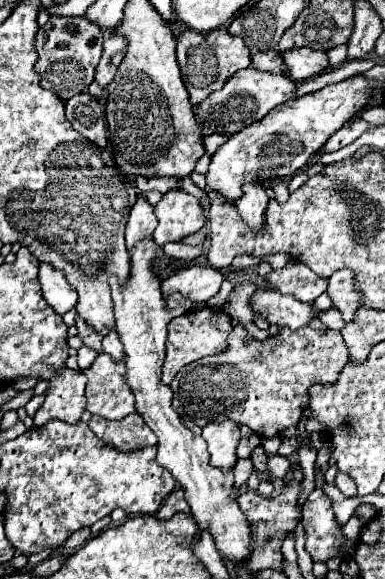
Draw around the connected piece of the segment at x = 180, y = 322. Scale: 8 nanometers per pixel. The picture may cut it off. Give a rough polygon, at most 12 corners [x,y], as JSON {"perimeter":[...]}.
{"perimeter":[[222,309],[188,311],[170,323],[164,377],[226,349]]}

